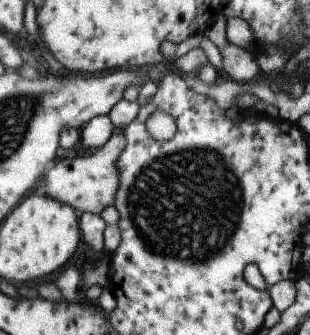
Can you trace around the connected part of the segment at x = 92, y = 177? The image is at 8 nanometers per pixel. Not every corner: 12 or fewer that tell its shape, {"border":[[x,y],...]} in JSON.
{"border":[[122,129],[90,155],[54,161],[44,197],[98,214],[113,205]]}

